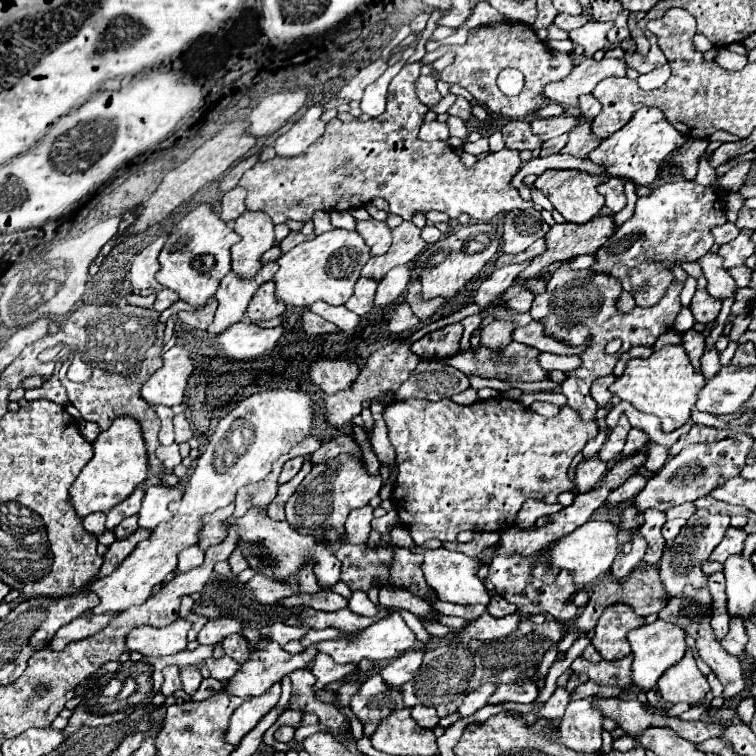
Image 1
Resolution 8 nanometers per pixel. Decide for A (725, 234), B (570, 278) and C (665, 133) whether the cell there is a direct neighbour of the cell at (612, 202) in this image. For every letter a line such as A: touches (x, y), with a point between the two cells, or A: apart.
A: apart
B: apart
C: touches (617, 175)

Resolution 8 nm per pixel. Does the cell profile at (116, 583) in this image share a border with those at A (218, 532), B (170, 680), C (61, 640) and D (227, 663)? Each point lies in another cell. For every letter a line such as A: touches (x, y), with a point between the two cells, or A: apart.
A: touches (198, 534)
B: apart
C: touches (104, 612)
D: apart

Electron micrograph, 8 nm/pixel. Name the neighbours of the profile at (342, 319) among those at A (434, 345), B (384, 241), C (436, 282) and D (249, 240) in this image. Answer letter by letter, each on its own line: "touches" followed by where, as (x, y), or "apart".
A: apart
B: apart
C: apart
D: apart

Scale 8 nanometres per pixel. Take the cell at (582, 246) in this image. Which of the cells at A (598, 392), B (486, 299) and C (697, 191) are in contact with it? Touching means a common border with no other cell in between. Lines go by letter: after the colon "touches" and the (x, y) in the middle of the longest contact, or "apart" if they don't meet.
A: apart
B: touches (521, 271)
C: touches (605, 242)

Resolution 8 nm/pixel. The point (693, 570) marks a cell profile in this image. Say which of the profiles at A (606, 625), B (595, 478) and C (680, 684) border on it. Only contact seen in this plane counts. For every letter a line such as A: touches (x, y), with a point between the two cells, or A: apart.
A: apart
B: apart
C: apart

